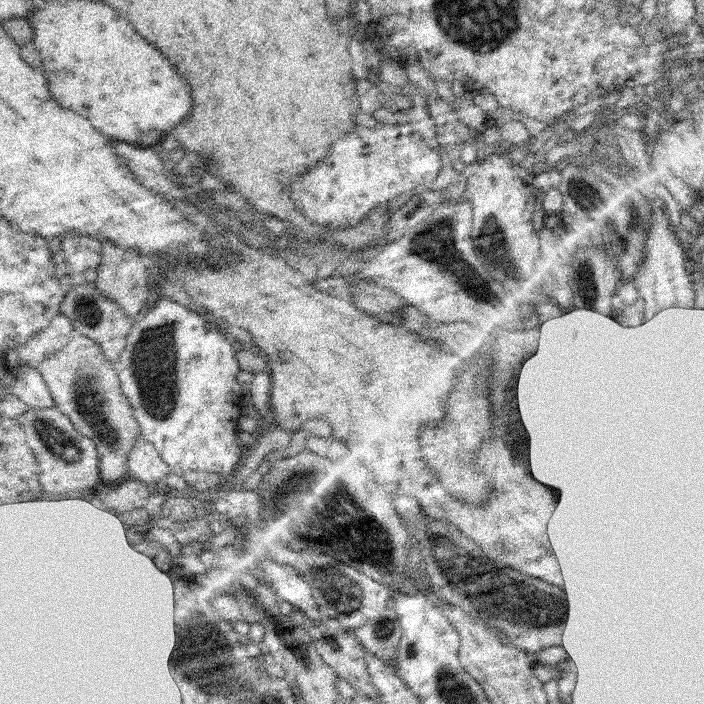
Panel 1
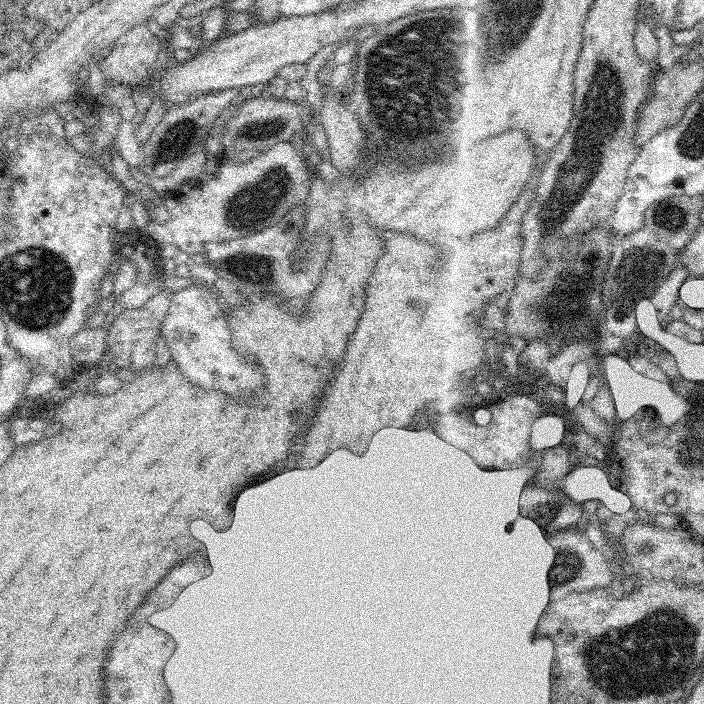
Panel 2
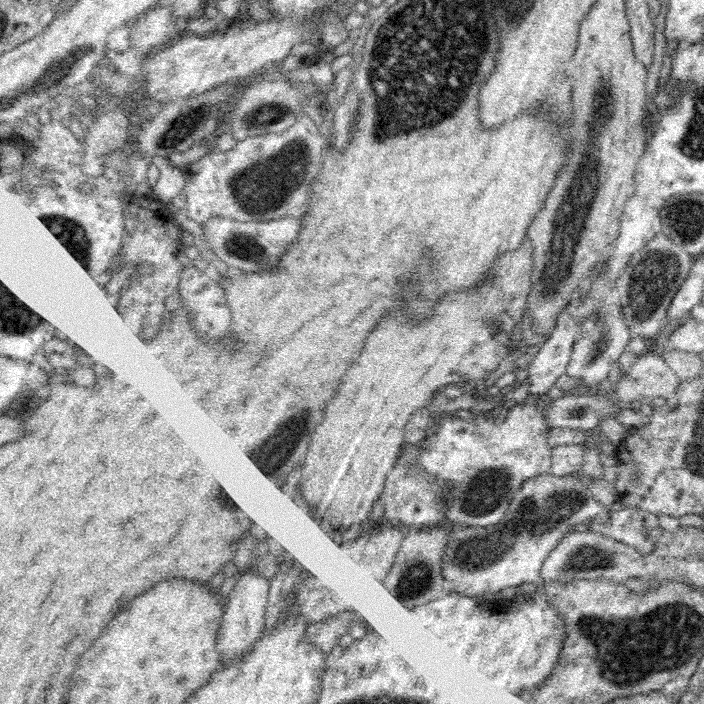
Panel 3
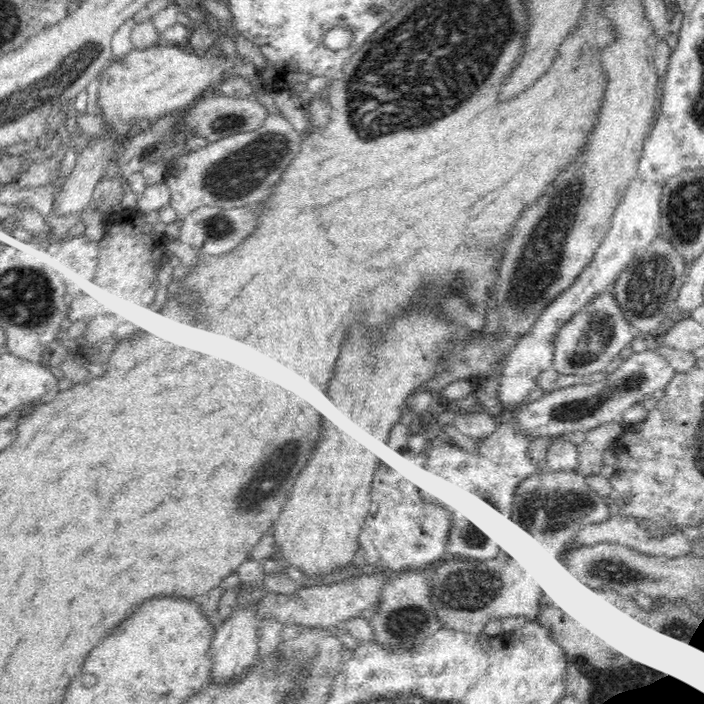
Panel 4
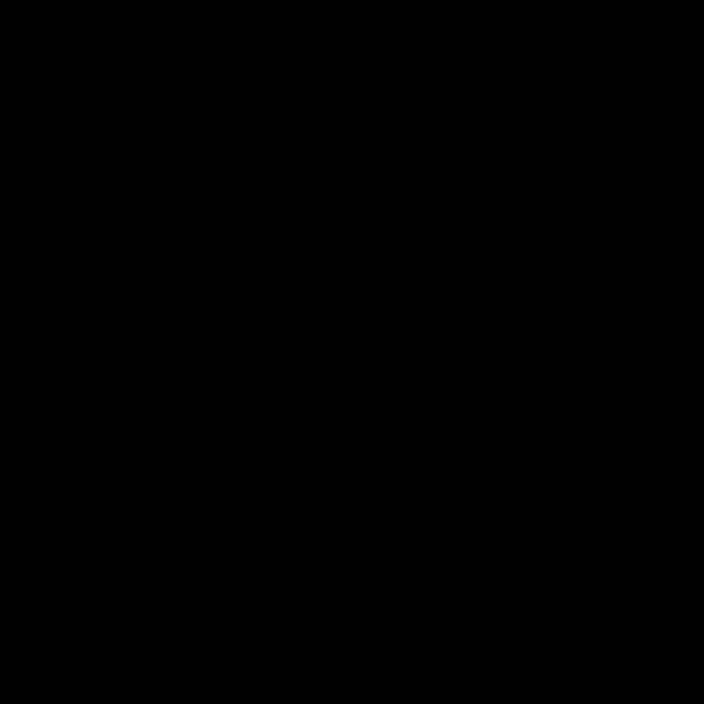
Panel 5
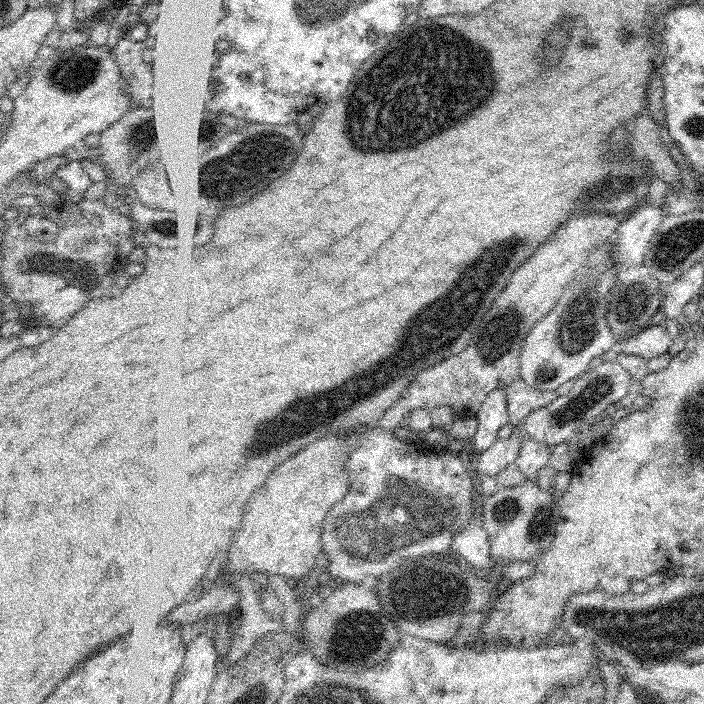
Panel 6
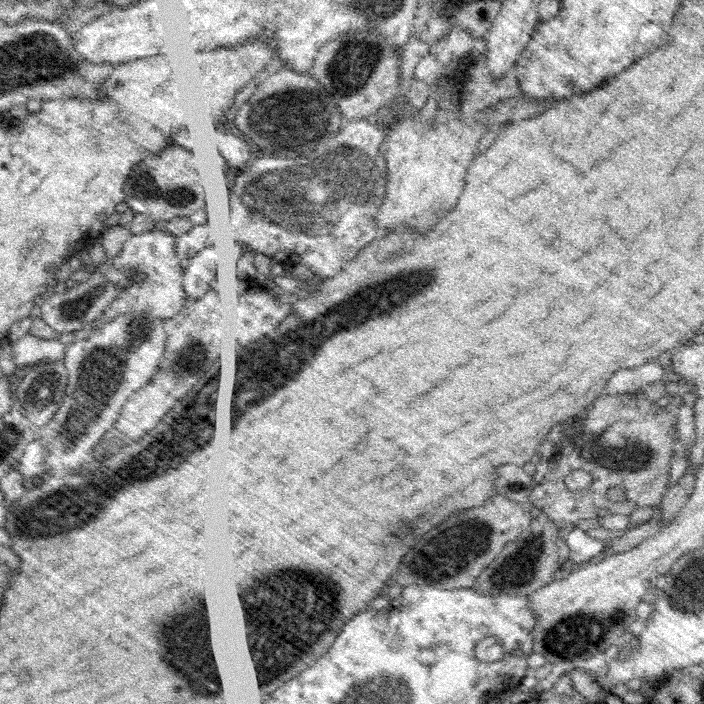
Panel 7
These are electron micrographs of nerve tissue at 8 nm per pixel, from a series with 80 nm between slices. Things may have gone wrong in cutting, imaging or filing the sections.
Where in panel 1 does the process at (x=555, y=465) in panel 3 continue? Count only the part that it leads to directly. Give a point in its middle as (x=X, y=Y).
(x=145, y=466)

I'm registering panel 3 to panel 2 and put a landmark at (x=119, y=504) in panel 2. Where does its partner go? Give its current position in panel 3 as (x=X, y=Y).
(x=102, y=503)

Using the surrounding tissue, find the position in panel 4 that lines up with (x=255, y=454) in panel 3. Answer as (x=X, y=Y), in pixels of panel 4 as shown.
(x=233, y=498)

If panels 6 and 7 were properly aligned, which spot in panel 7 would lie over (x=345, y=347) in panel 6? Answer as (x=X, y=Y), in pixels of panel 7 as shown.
(x=354, y=358)

